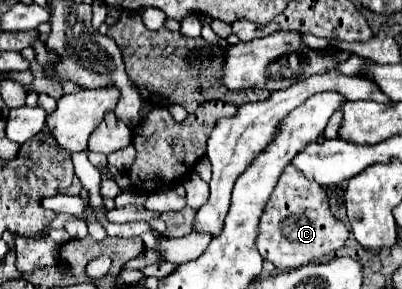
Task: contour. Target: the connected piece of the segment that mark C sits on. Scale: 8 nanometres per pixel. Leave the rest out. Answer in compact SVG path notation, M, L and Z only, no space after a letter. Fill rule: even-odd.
M288 164L266 204L264 218L260 222L258 250L262 258L270 260L276 268L300 268L308 262L318 262L320 258L324 260L330 252L340 250L348 236L348 228L330 212L326 188L306 180L300 170Z

